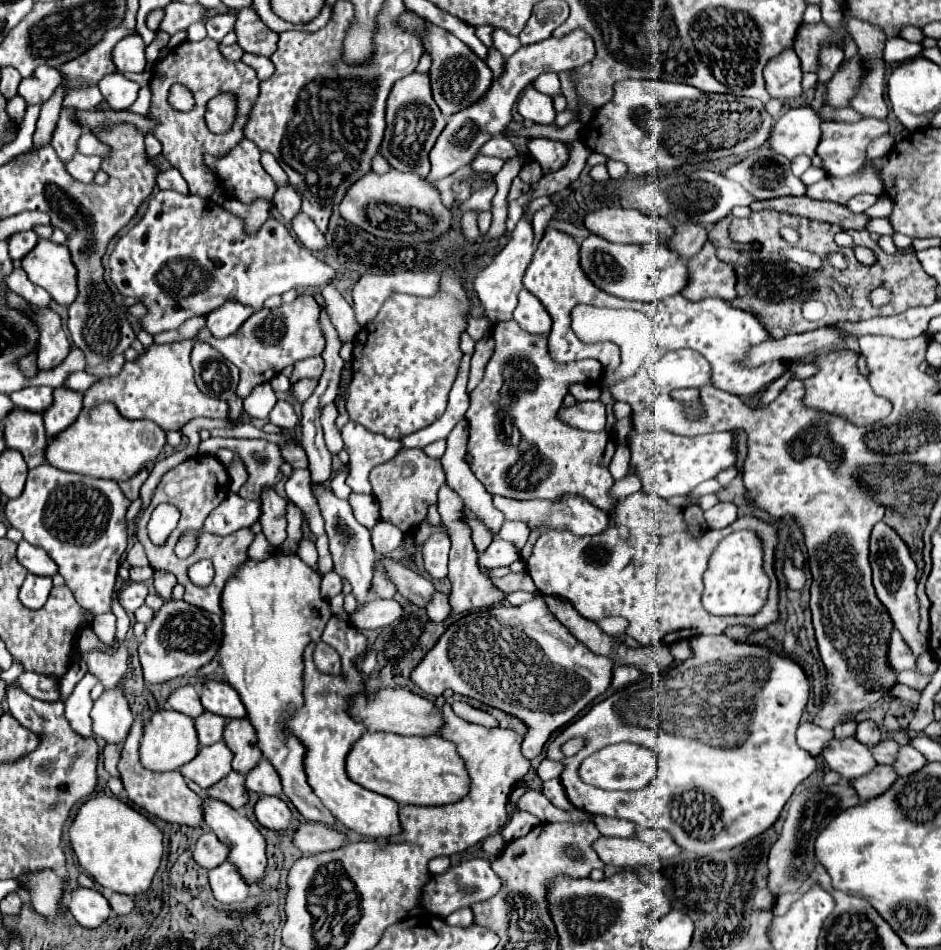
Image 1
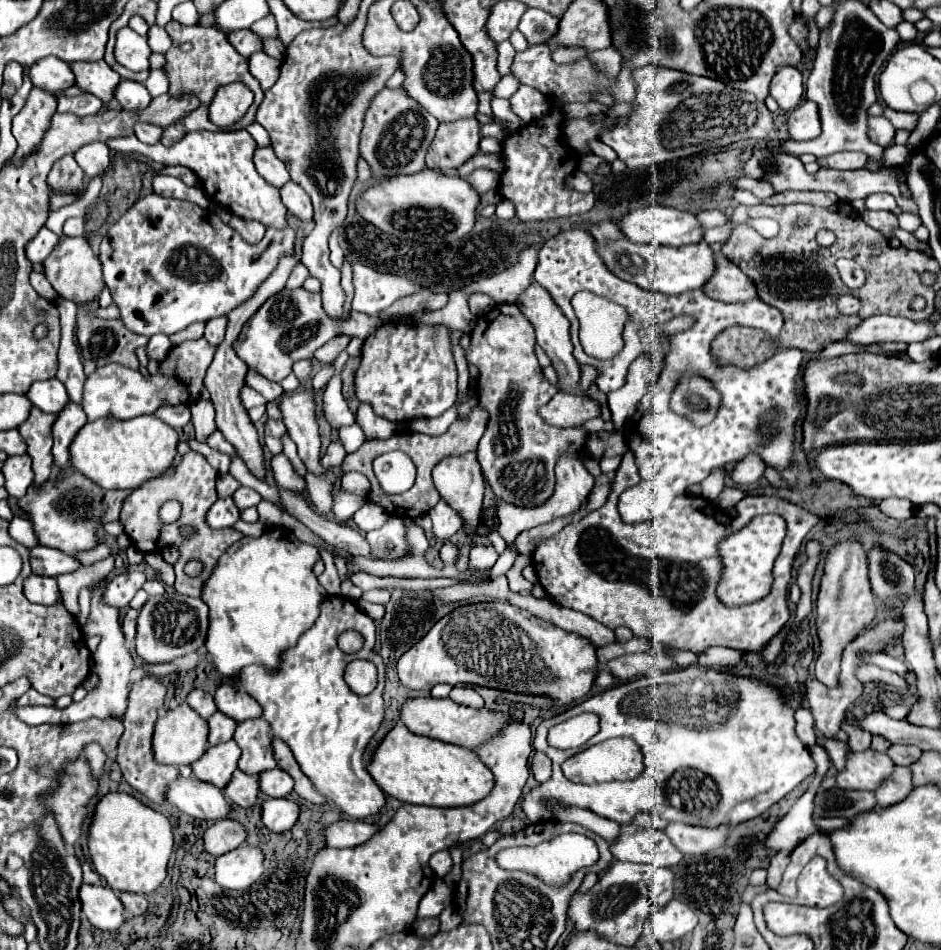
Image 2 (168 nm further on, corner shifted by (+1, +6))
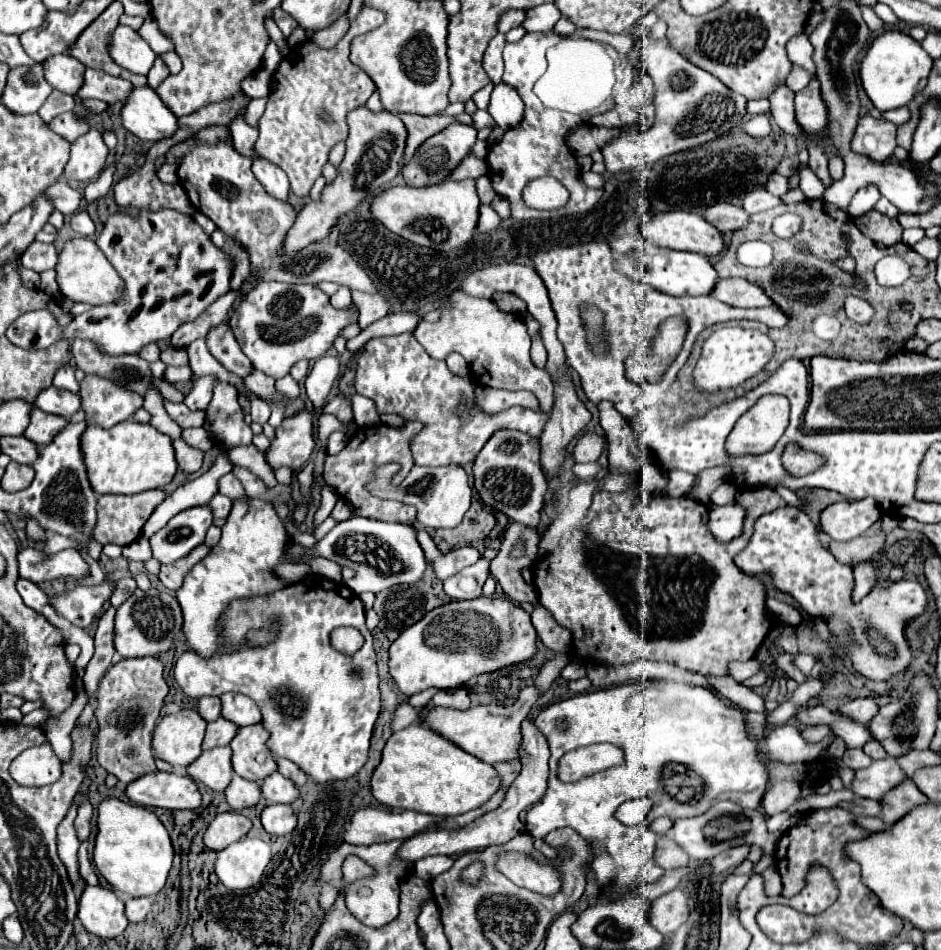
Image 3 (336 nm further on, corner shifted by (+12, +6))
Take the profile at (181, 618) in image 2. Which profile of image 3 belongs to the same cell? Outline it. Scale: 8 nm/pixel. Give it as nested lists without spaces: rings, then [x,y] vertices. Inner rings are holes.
[[[150,588],[148,592],[136,590],[116,612],[114,646],[124,658],[158,656],[172,648],[174,638],[182,632],[182,620],[182,608],[172,594],[158,588]]]

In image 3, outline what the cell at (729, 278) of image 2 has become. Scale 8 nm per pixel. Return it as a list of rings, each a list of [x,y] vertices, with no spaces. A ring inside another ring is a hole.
[[[718,278],[712,290],[712,298],[738,308],[756,308],[772,304],[762,288],[750,284],[744,278]]]

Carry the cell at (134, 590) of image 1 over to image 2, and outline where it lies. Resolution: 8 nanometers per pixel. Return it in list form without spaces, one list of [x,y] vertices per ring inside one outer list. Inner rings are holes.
[[[129,570],[129,572],[123,572],[123,574],[117,574],[115,578],[111,578],[107,582],[107,588],[103,592],[103,598],[101,602],[113,606],[113,608],[127,608],[131,598],[135,596],[135,592],[143,586],[145,582],[145,574],[143,572],[137,572],[137,570]]]

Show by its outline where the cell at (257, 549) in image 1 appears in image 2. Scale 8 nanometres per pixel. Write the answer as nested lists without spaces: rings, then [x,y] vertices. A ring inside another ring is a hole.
[[[237,520],[237,524],[233,524],[233,530],[245,534],[245,536],[257,536],[261,534],[261,530],[265,530],[265,526],[261,526],[261,522],[243,522],[243,520]]]

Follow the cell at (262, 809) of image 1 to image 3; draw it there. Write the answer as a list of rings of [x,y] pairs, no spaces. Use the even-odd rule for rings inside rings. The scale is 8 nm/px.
[[[268,804],[260,818],[264,830],[274,836],[290,834],[296,828],[296,814],[288,804]]]

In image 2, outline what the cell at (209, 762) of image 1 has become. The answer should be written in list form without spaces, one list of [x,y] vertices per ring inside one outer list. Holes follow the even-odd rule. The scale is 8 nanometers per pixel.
[[[229,740],[225,744],[217,744],[207,748],[207,752],[191,764],[193,774],[209,784],[215,784],[217,788],[225,788],[229,784],[229,778],[237,770],[237,760],[241,756],[241,748],[235,740]]]

